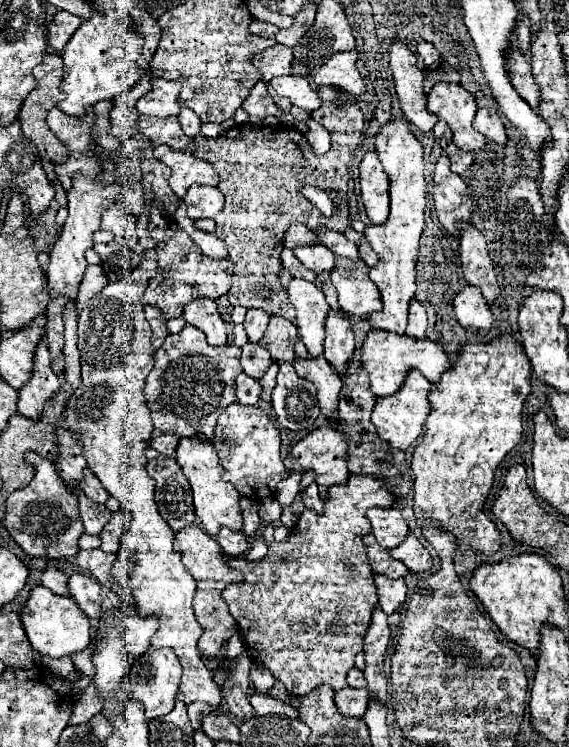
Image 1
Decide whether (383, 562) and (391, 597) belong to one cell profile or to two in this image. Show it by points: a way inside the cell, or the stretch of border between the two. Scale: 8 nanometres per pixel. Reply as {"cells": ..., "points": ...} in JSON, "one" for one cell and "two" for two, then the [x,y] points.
{"cells":"two","points":[[374,575],[384,575],[388,576],[388,578],[393,579],[404,577]]}

